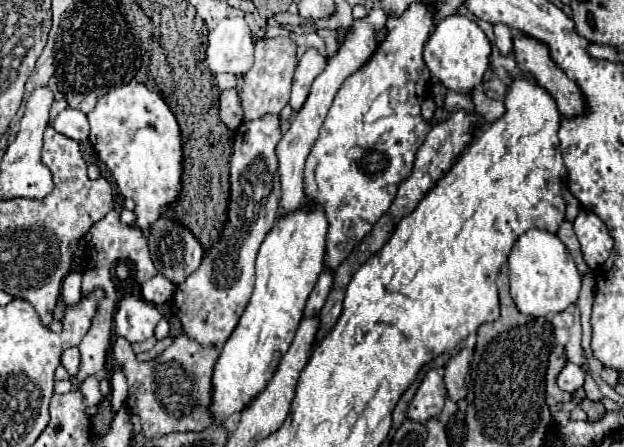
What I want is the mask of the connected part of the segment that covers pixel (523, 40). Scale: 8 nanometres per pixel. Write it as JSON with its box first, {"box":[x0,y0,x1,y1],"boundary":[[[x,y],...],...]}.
{"box":[512,33,584,117],"boundary":[[[518,33],[512,43],[516,65],[524,73],[534,75],[536,83],[554,97],[558,111],[566,117],[580,115],[584,109],[584,97],[578,85],[552,61],[546,43],[522,33]]]}

